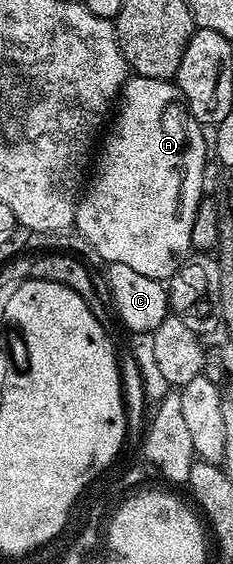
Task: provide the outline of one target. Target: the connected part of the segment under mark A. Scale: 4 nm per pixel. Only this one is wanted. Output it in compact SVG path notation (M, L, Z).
M128 77L117 99L114 118L110 123L111 131L109 126L102 135L89 185L79 199L74 229L79 230L80 236L104 263L125 264L145 276L166 280L192 253L193 216L197 216L197 208L205 197L203 173L209 165L202 128L187 111L178 86L165 78Z

